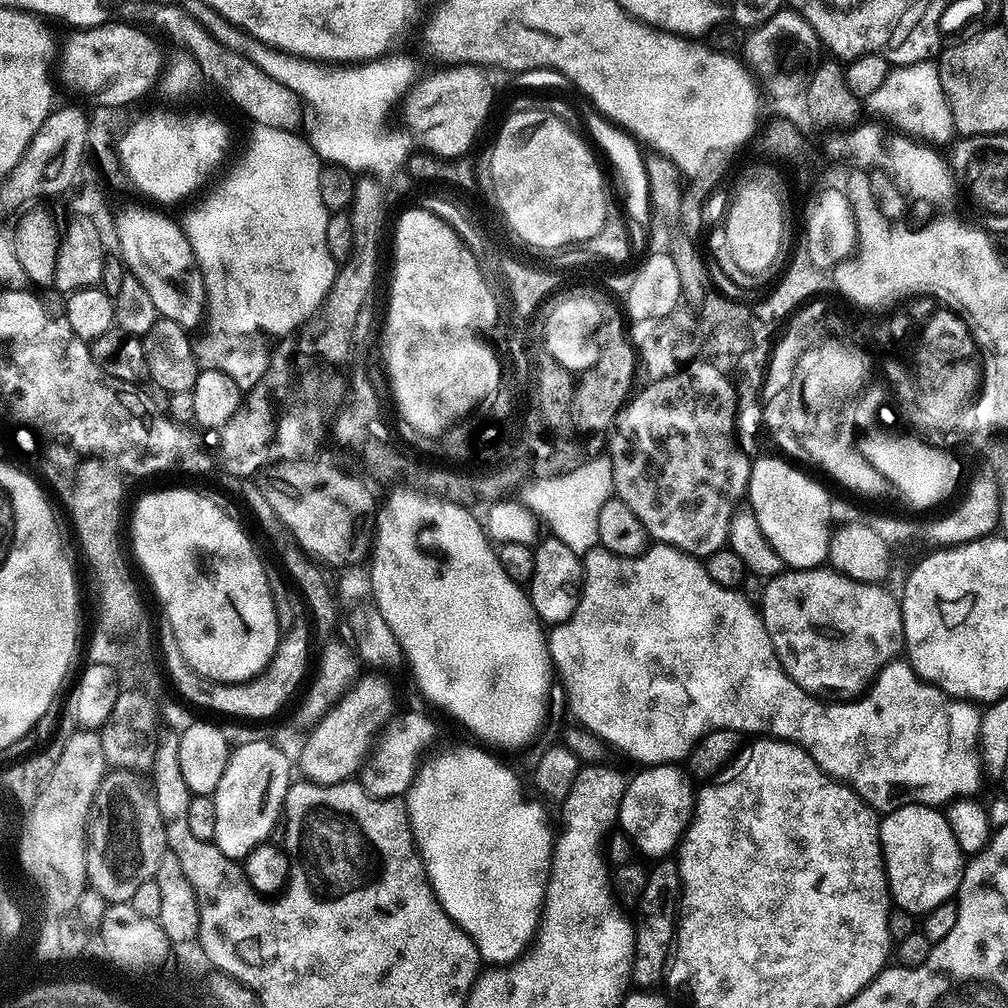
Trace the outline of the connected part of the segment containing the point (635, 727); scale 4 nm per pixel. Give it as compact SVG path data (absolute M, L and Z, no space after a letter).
M653 543L651 546L645 548L641 556L619 556L618 554L610 554L602 547L595 547L582 556L582 563L584 565L584 588L580 592L580 601L574 610L574 614L569 620L563 620L561 624L555 625L547 633L546 639L548 642L548 654L551 661L551 667L554 669L555 675L558 677L558 684L568 691L568 708L572 711L572 716L577 725L582 727L587 732L592 732L598 739L604 742L609 749L617 748L620 752L625 752L632 760L637 760L637 765L647 766L650 764L676 764L683 761L691 752L693 746L698 743L702 737L712 730L722 730L729 728L735 732L747 734L747 732L756 732L752 734L763 734L768 738L775 738L778 740L789 740L791 744L796 744L800 748L805 748L810 754L810 758L814 758L814 762L818 762L818 766L825 772L826 775L834 777L840 783L848 785L865 800L869 808L875 810L877 813L883 814L885 812L892 812L895 808L900 808L904 804L930 804L933 806L948 806L953 801L961 798L972 798L977 795L976 791L984 784L984 776L986 777L986 768L982 763L982 755L980 750L980 718L982 715L981 709L975 703L966 700L956 700L952 696L947 696L941 688L935 688L932 684L926 683L917 676L911 664L905 662L903 659L897 658L891 662L885 663L883 667L877 671L875 680L872 681L866 694L859 698L848 698L843 702L845 704L823 704L823 699L817 698L813 693L807 692L802 686L798 686L792 679L784 673L784 667L780 665L780 659L776 656L774 646L770 642L770 634L766 634L766 626L764 619L760 617L760 609L753 601L748 600L740 590L734 588L727 588L726 586L718 586L718 582L714 582L714 578L710 578L710 574L706 574L703 563L695 556L687 556L682 550L671 548L668 544Z

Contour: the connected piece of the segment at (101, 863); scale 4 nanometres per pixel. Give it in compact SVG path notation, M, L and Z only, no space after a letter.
M119 766L108 770L101 778L97 793L92 802L92 815L87 821L87 854L88 884L108 904L126 904L134 898L134 893L142 882L153 879L162 862L164 853L168 851L168 839L162 822L162 814L158 814L158 802L152 792L152 782L135 767Z

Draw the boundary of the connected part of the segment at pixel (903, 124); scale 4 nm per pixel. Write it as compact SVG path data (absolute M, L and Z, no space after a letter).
M931 60L893 67L889 71L881 89L876 90L874 94L868 97L868 104L878 113L875 115L886 119L889 123L895 125L897 129L910 136L924 139L933 145L947 145L955 137L956 131L953 126L953 114L950 113L949 103L946 102L945 91L942 90L939 65L935 61Z

